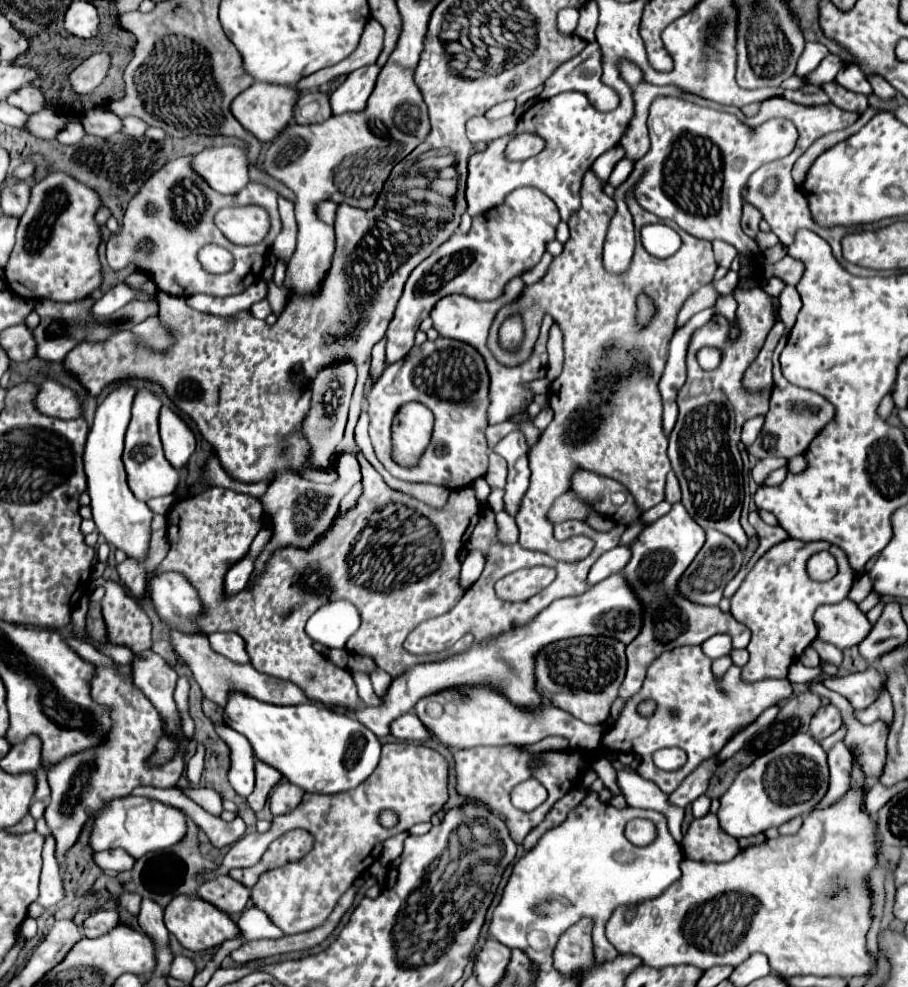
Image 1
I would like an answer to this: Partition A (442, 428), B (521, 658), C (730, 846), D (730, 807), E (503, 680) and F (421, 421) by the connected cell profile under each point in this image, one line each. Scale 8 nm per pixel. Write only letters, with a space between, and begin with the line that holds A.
A
B E
C
D
F

